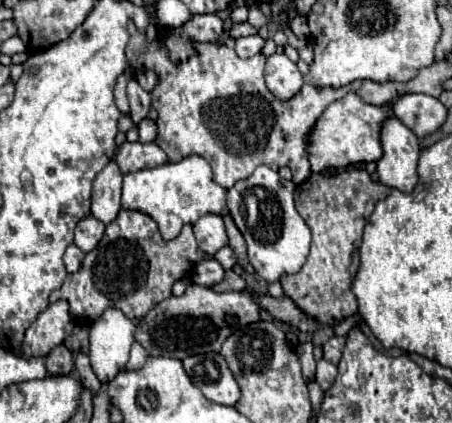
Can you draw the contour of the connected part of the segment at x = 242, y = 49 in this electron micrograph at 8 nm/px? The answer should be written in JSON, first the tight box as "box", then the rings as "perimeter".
{"box":[234,35,264,59],"perimeter":[[[252,35],[252,37],[238,37],[234,49],[236,49],[238,57],[248,59],[248,57],[254,57],[256,53],[260,53],[262,45],[264,45],[264,39],[260,35]]]}

